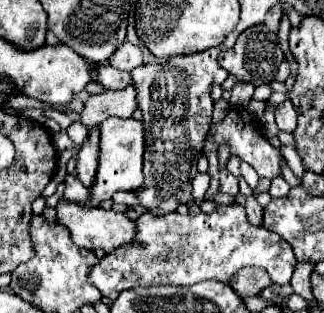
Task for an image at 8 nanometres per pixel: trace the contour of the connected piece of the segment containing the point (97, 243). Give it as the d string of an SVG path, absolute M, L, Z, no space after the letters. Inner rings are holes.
M65 198L59 200L55 210L57 210L57 222L69 228L71 238L75 240L77 246L101 248L105 254L111 254L115 248L119 248L127 242L133 242L133 238L135 238L135 222L129 220L123 212L89 208L89 206L83 206L83 204L79 206L77 202L67 202Z

